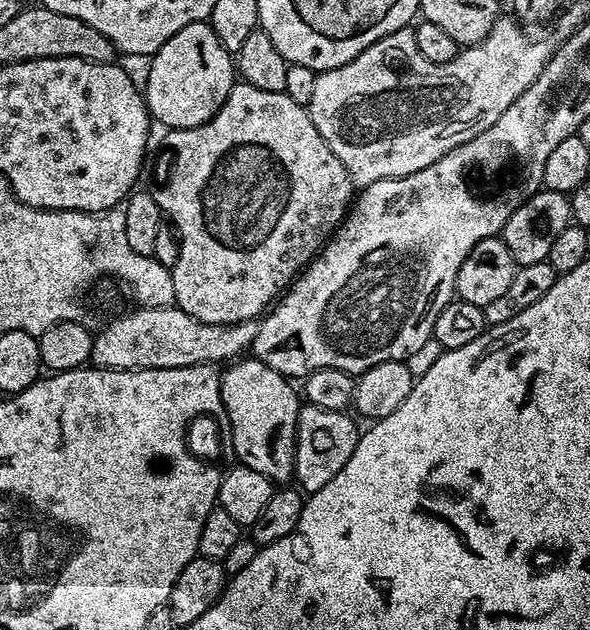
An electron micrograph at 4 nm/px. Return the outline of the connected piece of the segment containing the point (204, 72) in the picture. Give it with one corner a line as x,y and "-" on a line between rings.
209,21
188,24
188,28
180,28
172,40
168,40
149,59
150,71
146,74
146,86
144,82
144,97
146,108
150,111
151,119
155,123
163,122
170,130
183,130
184,128
196,128
212,116
216,116
218,109
228,100
228,92
232,92
236,81
236,62
231,51
220,44
216,32
210,27

